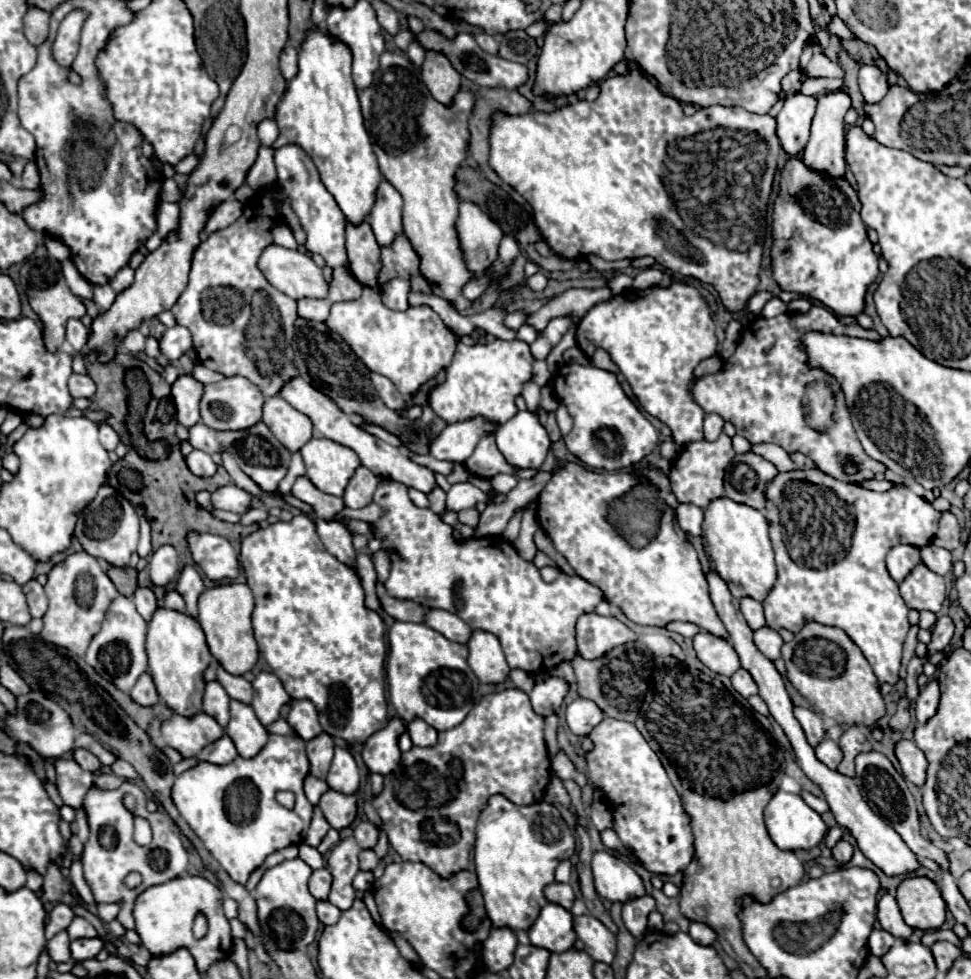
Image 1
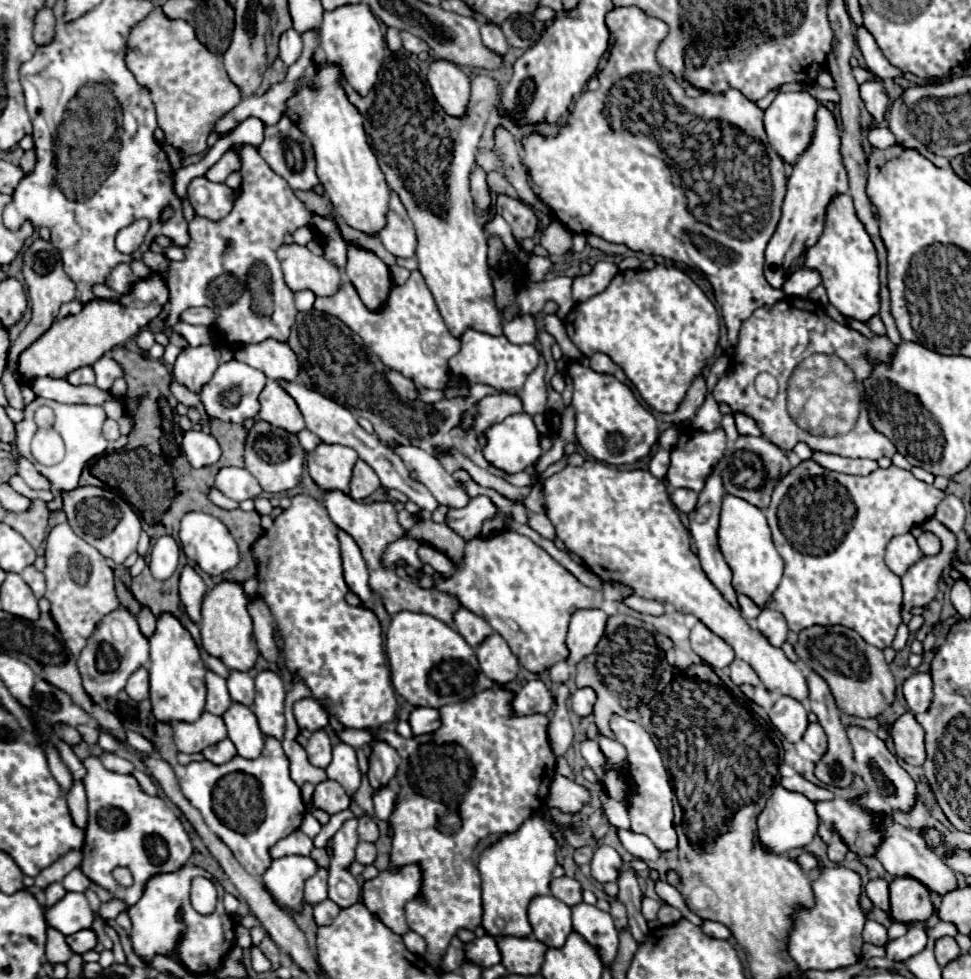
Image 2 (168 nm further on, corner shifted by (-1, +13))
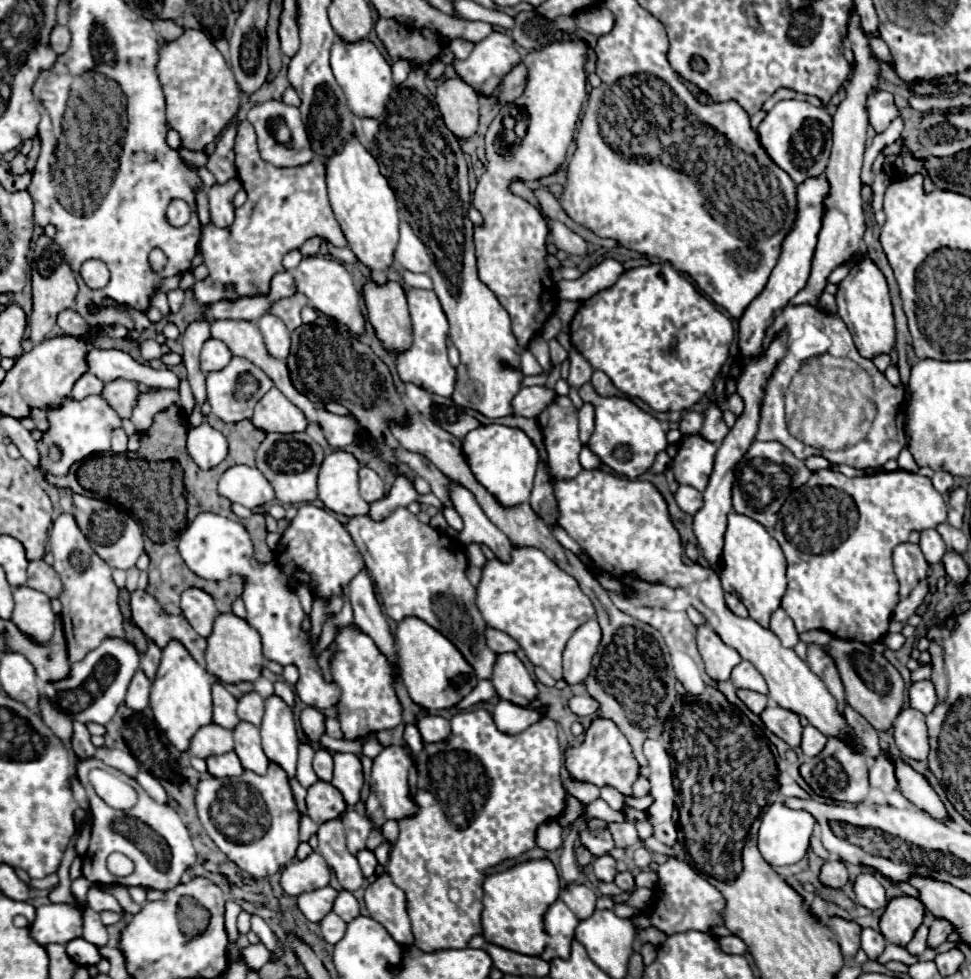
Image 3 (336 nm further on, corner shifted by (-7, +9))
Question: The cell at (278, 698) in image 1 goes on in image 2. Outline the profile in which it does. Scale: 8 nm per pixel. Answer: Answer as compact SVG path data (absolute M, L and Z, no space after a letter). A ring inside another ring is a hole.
M262 670L256 676L256 700L252 704L252 712L258 718L260 730L266 736L274 736L282 740L284 736L284 682L280 674L272 670Z

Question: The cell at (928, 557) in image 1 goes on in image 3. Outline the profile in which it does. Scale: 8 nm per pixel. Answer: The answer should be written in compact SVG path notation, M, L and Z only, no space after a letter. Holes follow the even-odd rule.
M922 530L920 532L920 548L924 552L924 558L928 560L928 564L936 564L942 560L944 552L946 552L946 544L942 540L942 536L936 530Z

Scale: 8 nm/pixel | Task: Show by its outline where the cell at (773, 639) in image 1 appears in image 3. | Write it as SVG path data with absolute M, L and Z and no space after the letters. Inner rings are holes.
M778 608L772 618L770 618L770 630L780 638L782 646L786 648L794 648L798 644L798 632L794 628L794 622L790 620L790 616L786 616L786 612L782 608Z

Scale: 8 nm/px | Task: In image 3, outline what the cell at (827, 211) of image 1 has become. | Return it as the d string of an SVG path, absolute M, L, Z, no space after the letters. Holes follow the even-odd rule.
M870 258L856 264L850 270L850 274L838 284L836 302L838 302L838 316L850 328L854 344L858 344L858 352L862 352L862 356L872 360L878 354L890 354L890 350L896 344L890 292L884 274L876 268L876 264Z

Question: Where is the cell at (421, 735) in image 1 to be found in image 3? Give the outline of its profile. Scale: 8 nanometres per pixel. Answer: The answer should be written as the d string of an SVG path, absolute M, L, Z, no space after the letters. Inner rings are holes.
M422 716L418 720L418 730L424 742L442 742L450 736L450 722L442 716Z

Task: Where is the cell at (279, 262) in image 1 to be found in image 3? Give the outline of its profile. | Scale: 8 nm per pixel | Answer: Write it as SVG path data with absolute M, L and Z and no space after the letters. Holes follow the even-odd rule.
M308 256L302 258L302 262L292 270L296 282L298 282L298 292L302 292L308 298L308 304L322 312L328 318L338 320L342 326L346 326L352 334L362 336L366 330L366 320L360 308L360 294L352 284L352 276L348 270L342 266L342 262L328 258L328 256Z

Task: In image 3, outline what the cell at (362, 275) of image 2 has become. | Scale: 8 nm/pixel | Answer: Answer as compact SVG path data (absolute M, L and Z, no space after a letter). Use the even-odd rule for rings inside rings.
M390 280L382 286L368 282L364 288L368 322L376 330L378 340L390 354L406 352L412 344L412 324L406 296L398 282Z

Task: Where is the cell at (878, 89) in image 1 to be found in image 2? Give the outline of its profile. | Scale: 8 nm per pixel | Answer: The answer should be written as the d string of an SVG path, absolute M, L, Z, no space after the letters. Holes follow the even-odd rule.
M864 82L860 86L860 98L864 102L864 106L868 108L868 112L874 116L876 122L882 122L884 120L884 114L888 110L888 96L886 96L886 90L880 82Z

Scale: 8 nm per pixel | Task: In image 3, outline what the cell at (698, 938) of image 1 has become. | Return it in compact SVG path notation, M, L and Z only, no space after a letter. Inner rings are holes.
M726 936L726 938L720 938L718 940L720 948L726 952L726 954L746 954L746 944L738 938L738 936Z

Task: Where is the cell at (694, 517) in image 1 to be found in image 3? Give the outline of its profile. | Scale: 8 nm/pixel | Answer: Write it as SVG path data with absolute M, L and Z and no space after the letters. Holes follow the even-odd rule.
M680 486L676 492L676 502L684 512L696 514L698 508L702 508L702 492L692 486Z

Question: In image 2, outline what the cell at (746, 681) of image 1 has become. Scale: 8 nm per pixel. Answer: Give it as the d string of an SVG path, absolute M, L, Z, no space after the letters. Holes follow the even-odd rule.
M736 658L730 666L728 666L728 670L730 670L730 678L732 678L732 682L734 684L752 684L752 686L758 686L760 684L760 678L758 678L758 674L754 672L754 668L750 666L750 664L746 664L744 660L740 660L740 658Z

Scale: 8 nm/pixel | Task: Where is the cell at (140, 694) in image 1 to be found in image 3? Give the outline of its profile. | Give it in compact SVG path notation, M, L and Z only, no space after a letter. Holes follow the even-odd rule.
M138 670L128 686L128 692L126 692L126 700L124 704L128 708L134 708L134 712L140 712L148 706L148 696L150 696L150 686L152 682L144 676L142 670Z

